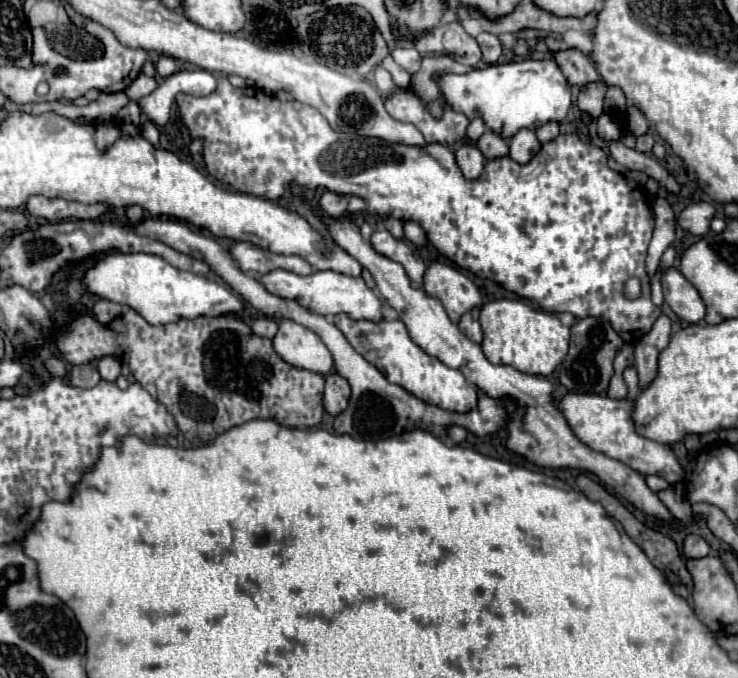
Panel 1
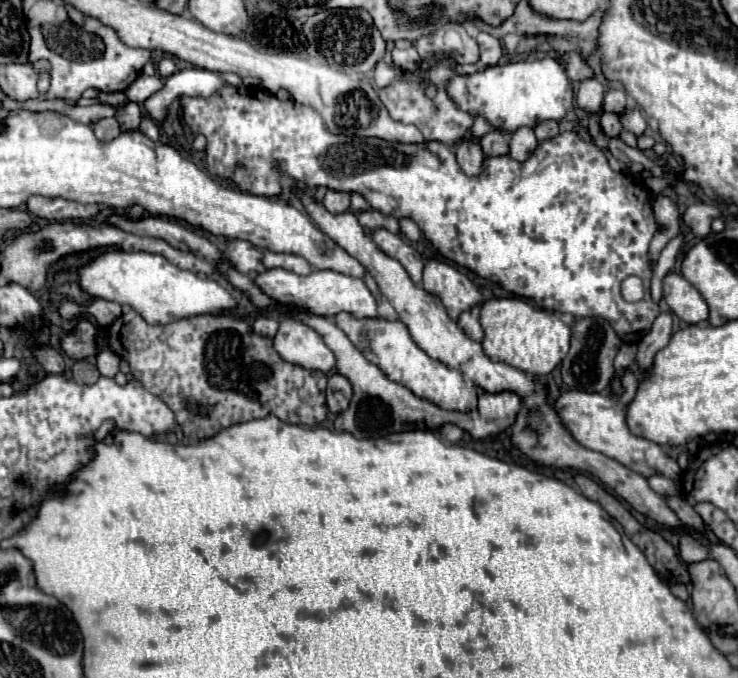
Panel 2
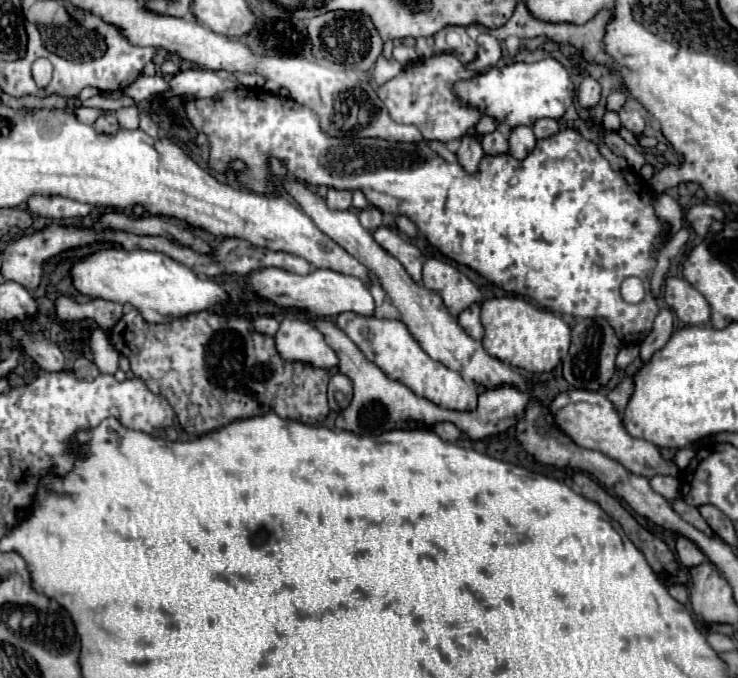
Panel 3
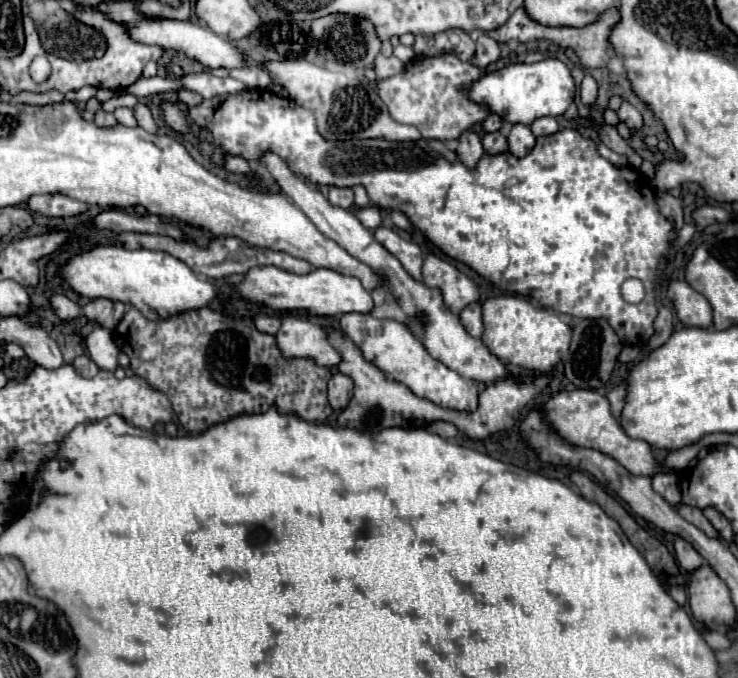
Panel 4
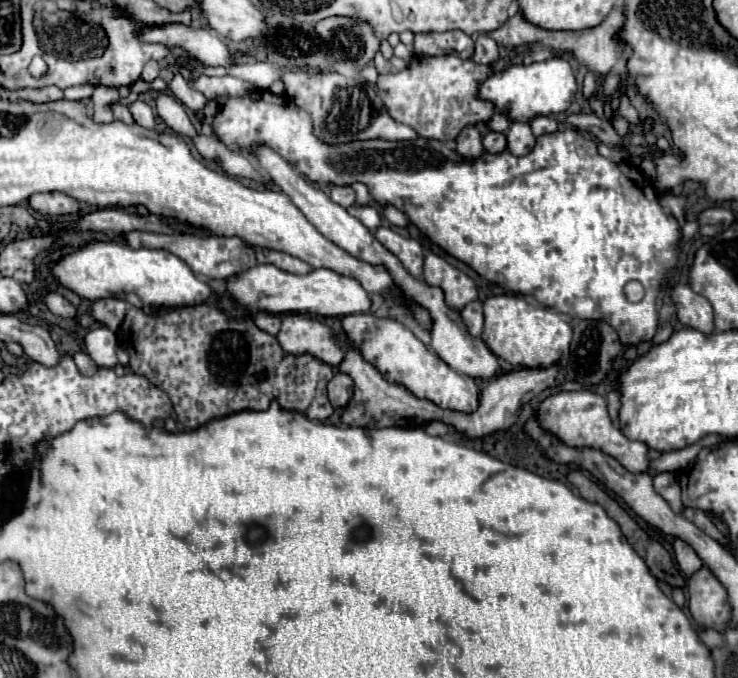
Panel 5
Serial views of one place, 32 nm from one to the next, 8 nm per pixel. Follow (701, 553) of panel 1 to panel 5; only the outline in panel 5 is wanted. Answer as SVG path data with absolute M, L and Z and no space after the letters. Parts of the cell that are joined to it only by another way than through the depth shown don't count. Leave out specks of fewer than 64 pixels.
M680 538L674 540L674 556L676 556L676 562L680 566L682 572L698 572L702 568L702 560L698 558L698 554Z

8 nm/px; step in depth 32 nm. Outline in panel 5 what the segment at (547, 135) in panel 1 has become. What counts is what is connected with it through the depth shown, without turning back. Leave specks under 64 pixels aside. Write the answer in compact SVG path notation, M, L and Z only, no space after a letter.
M536 116L536 118L530 122L530 126L532 126L534 134L540 136L540 134L546 134L546 132L552 132L554 128L558 128L558 122L552 120L550 116Z

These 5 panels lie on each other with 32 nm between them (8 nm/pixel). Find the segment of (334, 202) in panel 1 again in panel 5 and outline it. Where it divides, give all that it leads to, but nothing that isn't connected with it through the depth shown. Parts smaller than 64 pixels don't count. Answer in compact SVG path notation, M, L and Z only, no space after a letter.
M334 186L330 198L332 198L336 204L348 208L348 206L352 206L352 204L356 202L356 192L354 192L350 186Z

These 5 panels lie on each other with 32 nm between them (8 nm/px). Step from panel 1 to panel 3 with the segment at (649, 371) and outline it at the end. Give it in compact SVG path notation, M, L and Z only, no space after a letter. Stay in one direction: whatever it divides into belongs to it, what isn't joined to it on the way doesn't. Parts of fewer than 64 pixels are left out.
M662 308L660 314L656 316L656 320L654 320L652 334L640 346L640 356L642 356L644 362L650 360L650 356L668 342L670 334L672 334L672 322L674 322L672 310L670 308Z

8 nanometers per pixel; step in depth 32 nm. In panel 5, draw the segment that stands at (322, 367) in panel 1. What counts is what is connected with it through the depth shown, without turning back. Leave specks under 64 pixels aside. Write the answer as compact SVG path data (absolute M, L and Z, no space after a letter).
M286 314L276 338L280 340L284 352L312 352L312 356L320 356L320 360L332 366L338 366L344 360L344 348L338 336L318 318Z

